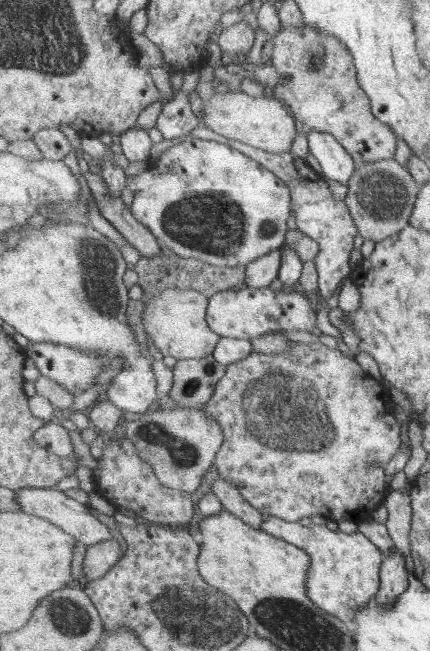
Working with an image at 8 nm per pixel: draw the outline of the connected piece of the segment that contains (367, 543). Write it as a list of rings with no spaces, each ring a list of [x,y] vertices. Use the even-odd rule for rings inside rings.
[[[270,517],[261,528],[280,538],[305,549],[312,557],[309,567],[309,598],[320,609],[351,624],[357,619],[357,609],[374,600],[381,588],[381,565],[386,554],[381,552],[365,534],[359,531],[346,534],[339,530],[329,530],[326,525],[303,526],[298,521],[285,521],[280,517]]]

